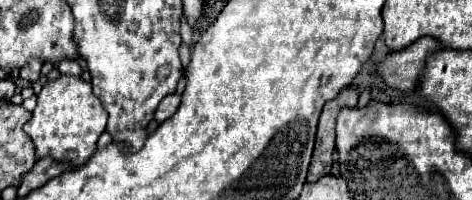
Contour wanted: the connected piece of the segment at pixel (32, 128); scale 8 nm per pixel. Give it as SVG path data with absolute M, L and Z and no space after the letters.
M60 75L54 81L46 81L36 99L38 99L38 103L36 103L36 109L32 111L32 119L24 125L24 131L32 137L32 141L36 145L36 157L38 159L52 157L60 163L74 163L76 167L84 165L90 159L90 153L96 149L98 137L106 131L106 121L108 121L108 113L102 107L100 99L92 93L92 85L80 77Z

